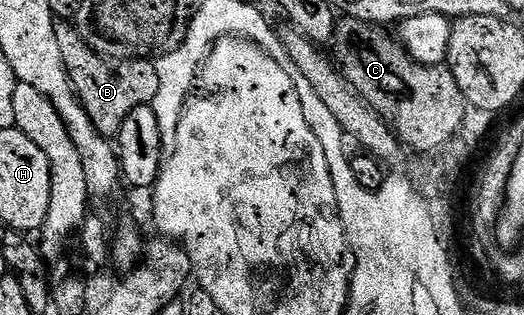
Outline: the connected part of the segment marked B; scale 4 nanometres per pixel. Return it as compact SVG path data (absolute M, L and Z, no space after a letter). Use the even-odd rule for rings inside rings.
M54 24L55 39L59 39L59 52L71 79L77 97L83 103L95 131L105 137L115 139L123 127L123 119L135 111L135 107L152 105L155 95L159 95L159 71L152 60L116 61L100 57L79 35L76 24Z

